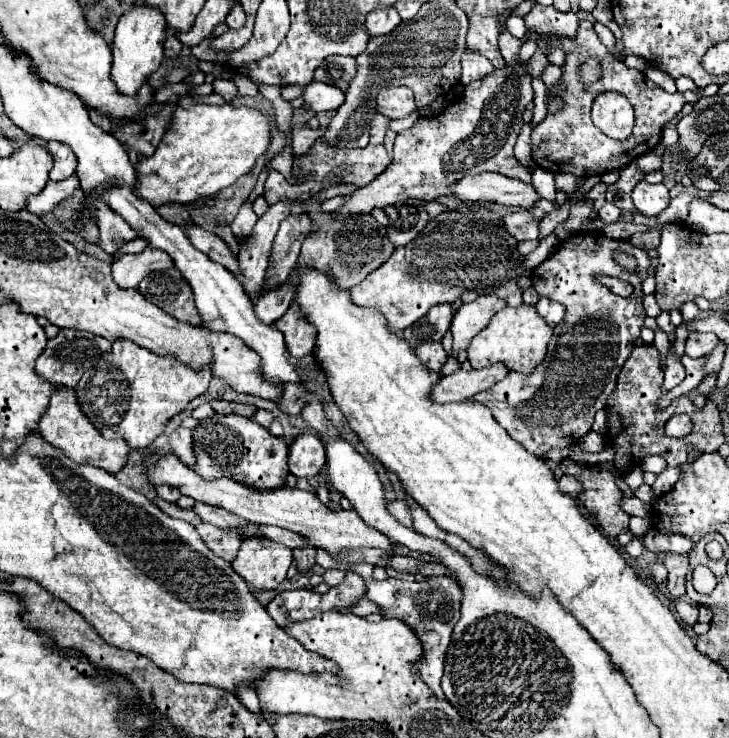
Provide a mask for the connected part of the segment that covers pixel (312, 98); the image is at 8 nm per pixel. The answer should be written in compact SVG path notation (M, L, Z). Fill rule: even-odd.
M310 82L304 86L300 98L304 100L308 110L322 112L322 110L336 110L344 102L344 92L336 86L324 82Z

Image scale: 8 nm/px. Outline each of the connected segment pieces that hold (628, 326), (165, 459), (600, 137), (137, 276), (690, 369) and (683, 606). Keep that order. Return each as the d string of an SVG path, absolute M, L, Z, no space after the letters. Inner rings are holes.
M576 234L556 246L550 258L532 270L536 292L544 298L560 302L566 308L566 316L560 322L560 328L554 328L546 358L536 366L534 372L510 372L502 382L472 398L476 402L484 402L500 426L504 426L504 430L508 430L510 436L518 440L530 454L544 456L550 448L578 444L578 440L590 432L594 412L606 406L606 398L616 388L618 372L630 356L634 342L640 338L640 328L646 318L642 308L644 292L640 284L646 278L648 268L648 254L624 240L610 240L600 234ZM615 251L636 256L638 272L626 272L614 260ZM598 274L618 276L620 280L630 282L634 286L632 296L614 296L596 280Z
M164 454L160 460L148 468L148 482L152 486L160 484L170 484L178 488L184 496L190 496L194 500L224 508L248 522L254 524L272 524L280 526L286 530L292 530L296 534L302 534L312 540L312 544L318 548L324 548L328 554L338 554L344 548L382 548L386 552L392 552L394 542L390 542L382 532L376 528L368 528L356 510L340 510L332 512L328 510L314 492L298 490L298 488L288 488L280 486L274 490L258 490L246 484L240 484L230 478L218 478L218 480L206 480L200 474L196 474L190 466L186 466L176 454Z
M590 20L580 22L578 34L572 38L572 42L576 44L576 48L572 52L566 52L566 64L562 66L560 82L547 88L549 96L553 93L554 96L562 98L564 106L558 112L548 111L546 118L534 126L532 136L530 136L530 146L532 146L532 158L540 168L556 172L556 174L570 172L578 178L590 178L590 176L596 176L596 174L600 176L610 170L620 170L632 160L640 158L642 154L654 150L656 144L660 142L664 124L682 110L686 100L680 92L674 92L674 94L664 92L660 86L648 80L642 72L626 68L622 60L616 60L610 54L610 50L598 40ZM590 57L598 58L600 64L604 64L604 80L600 80L596 88L584 88L578 74L580 66ZM606 90L624 94L634 106L636 124L634 124L634 132L626 140L606 138L590 120L590 106L594 98Z
M146 248L142 254L124 254L120 260L112 262L112 280L118 288L138 288L140 280L152 270L170 268L172 260L168 254Z
M684 354L680 360L682 360L682 364L684 364L684 368L686 368L686 378L684 378L676 388L672 388L672 390L668 392L668 398L670 398L670 400L674 400L676 396L682 396L684 392L696 388L696 386L702 382L702 378L704 378L702 368L704 368L706 358L698 358L698 360L696 360L696 358L690 358L688 354Z
M674 600L674 608L676 612L680 614L682 622L686 624L696 624L698 622L698 606L692 604L692 602L686 602L686 600Z

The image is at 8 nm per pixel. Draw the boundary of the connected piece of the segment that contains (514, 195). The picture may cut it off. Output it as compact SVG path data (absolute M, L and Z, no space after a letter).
M482 172L474 176L464 176L448 186L452 196L464 202L498 202L510 206L532 208L532 204L540 198L532 184L524 184L520 180L512 180L508 176L500 176L494 172Z

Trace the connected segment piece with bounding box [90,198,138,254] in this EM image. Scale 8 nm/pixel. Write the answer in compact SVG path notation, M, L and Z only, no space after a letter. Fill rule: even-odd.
M90 198L92 202L92 210L94 216L98 220L98 228L100 228L100 248L108 254L114 254L124 242L138 238L138 234L128 226L128 222L118 216L116 212L112 212L108 206L104 206L104 202Z

